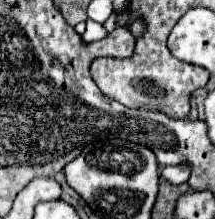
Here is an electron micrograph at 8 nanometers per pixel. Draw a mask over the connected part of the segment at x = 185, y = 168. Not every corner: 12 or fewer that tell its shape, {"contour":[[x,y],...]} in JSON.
{"contour":[[189,164],[163,168],[161,176],[171,184],[183,184],[191,176]]}

